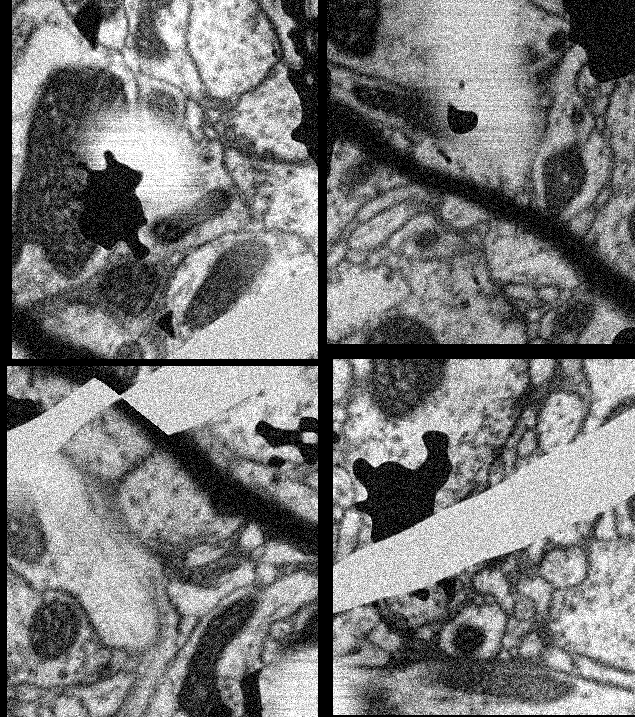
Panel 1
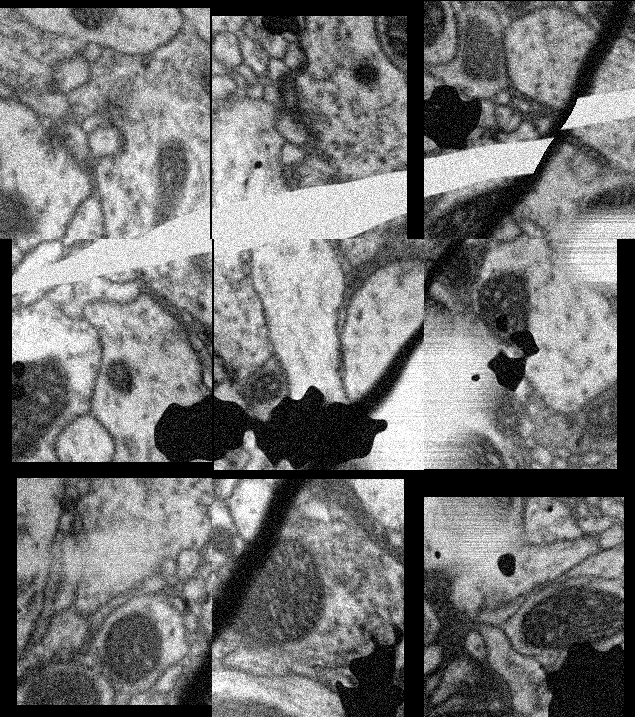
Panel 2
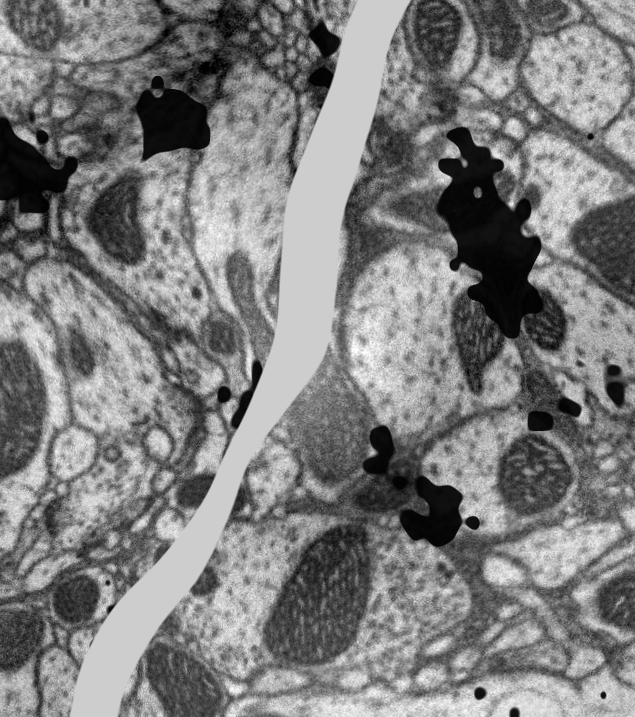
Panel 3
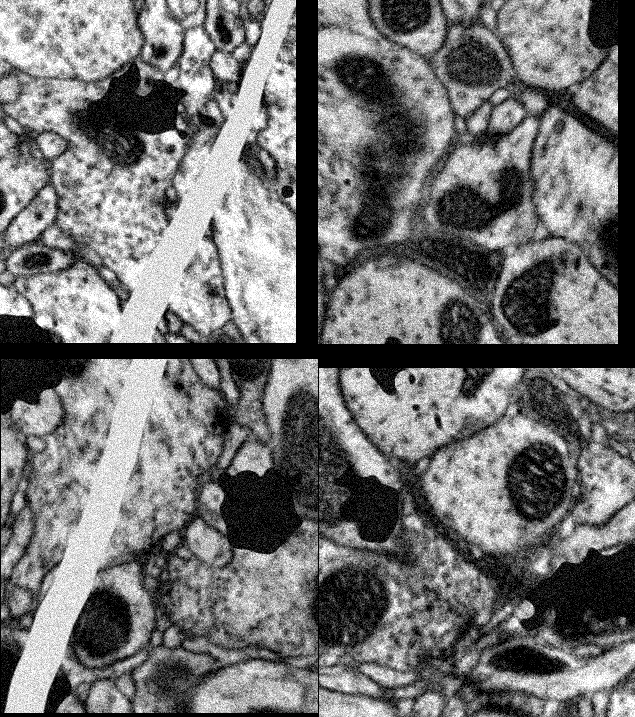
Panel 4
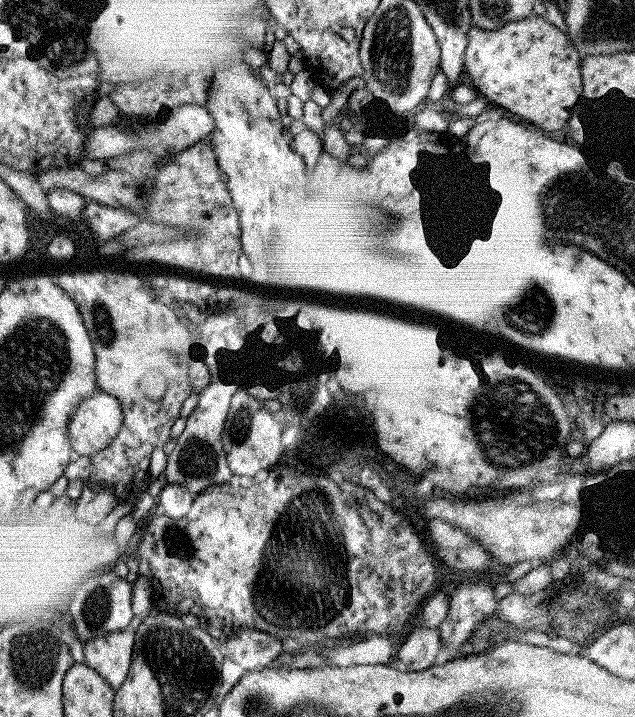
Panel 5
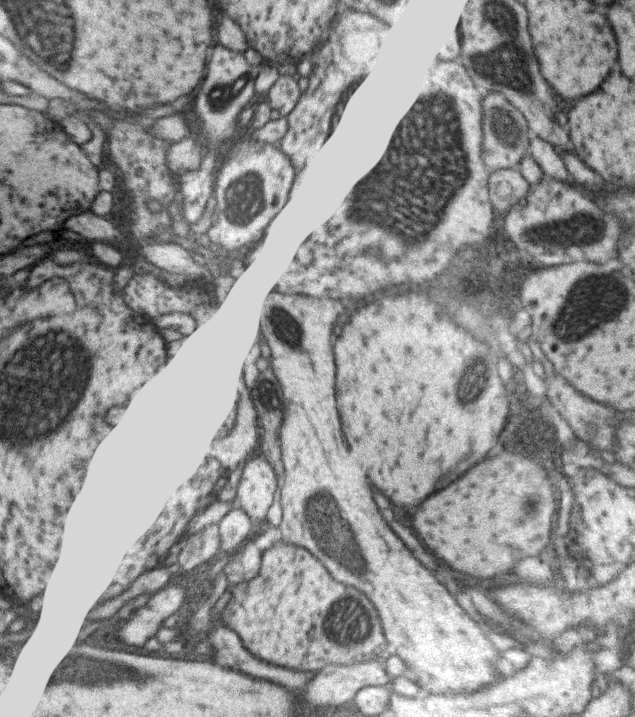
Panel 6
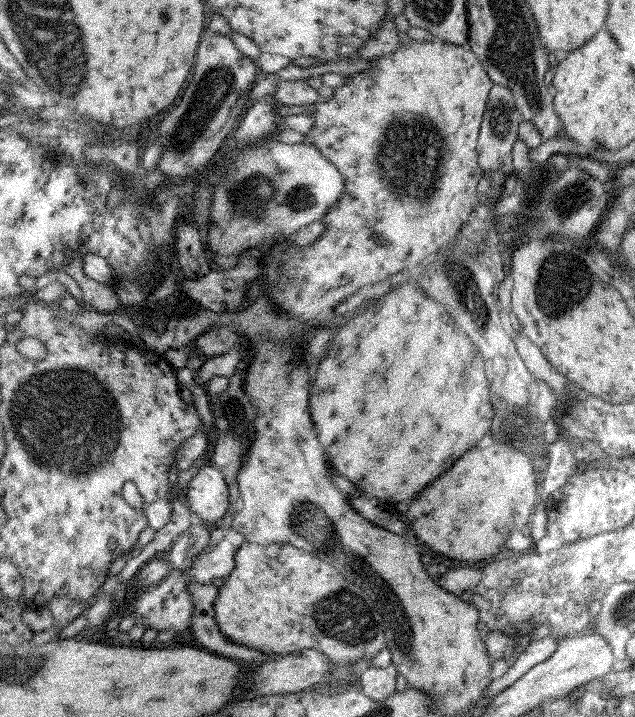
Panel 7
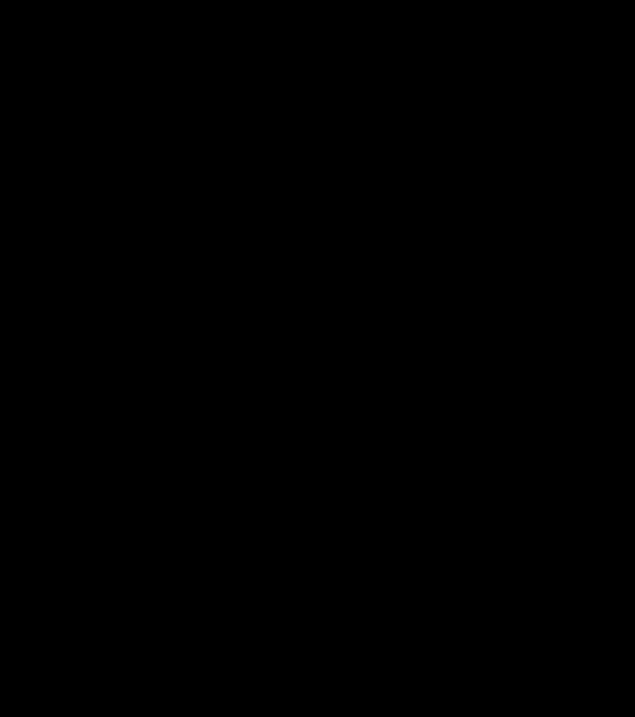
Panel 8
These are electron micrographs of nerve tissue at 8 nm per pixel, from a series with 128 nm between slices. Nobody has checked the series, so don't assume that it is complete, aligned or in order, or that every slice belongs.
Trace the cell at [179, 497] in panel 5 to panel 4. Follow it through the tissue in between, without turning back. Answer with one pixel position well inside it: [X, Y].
[209, 547]

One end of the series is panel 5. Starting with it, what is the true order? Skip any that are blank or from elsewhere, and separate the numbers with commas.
5, 3, 2, 4, 1, 6, 7

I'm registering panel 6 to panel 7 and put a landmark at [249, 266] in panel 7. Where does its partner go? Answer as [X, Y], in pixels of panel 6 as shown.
[241, 257]

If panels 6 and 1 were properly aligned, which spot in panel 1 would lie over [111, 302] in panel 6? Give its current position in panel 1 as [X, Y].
[455, 280]

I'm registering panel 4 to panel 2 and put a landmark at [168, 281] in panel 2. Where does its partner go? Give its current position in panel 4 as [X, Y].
[88, 239]

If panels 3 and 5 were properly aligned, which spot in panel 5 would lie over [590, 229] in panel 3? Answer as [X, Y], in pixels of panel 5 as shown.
[575, 204]

